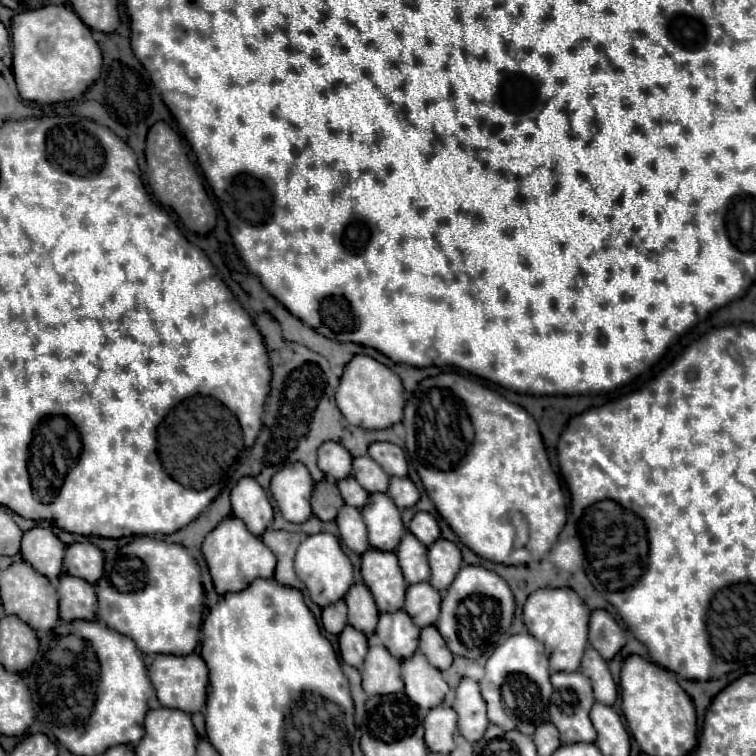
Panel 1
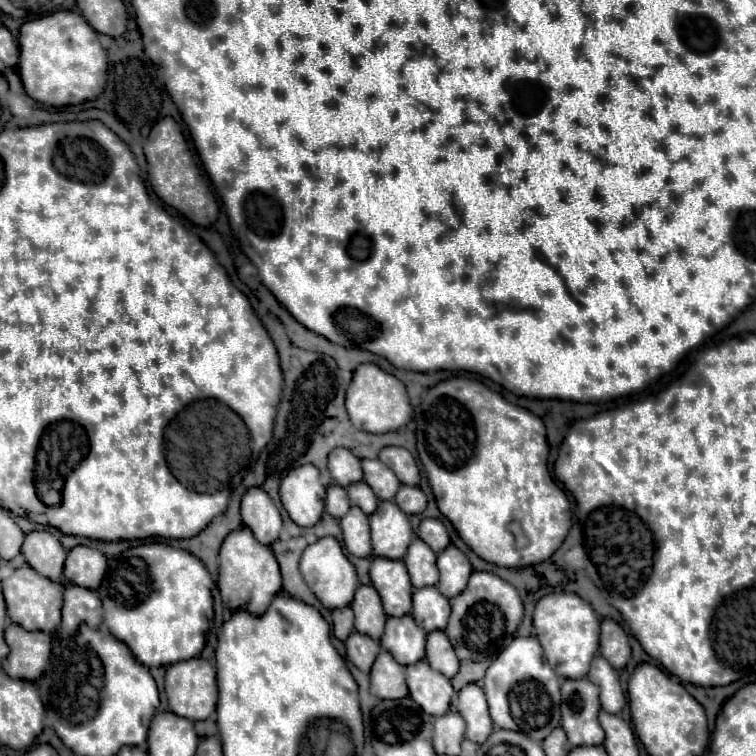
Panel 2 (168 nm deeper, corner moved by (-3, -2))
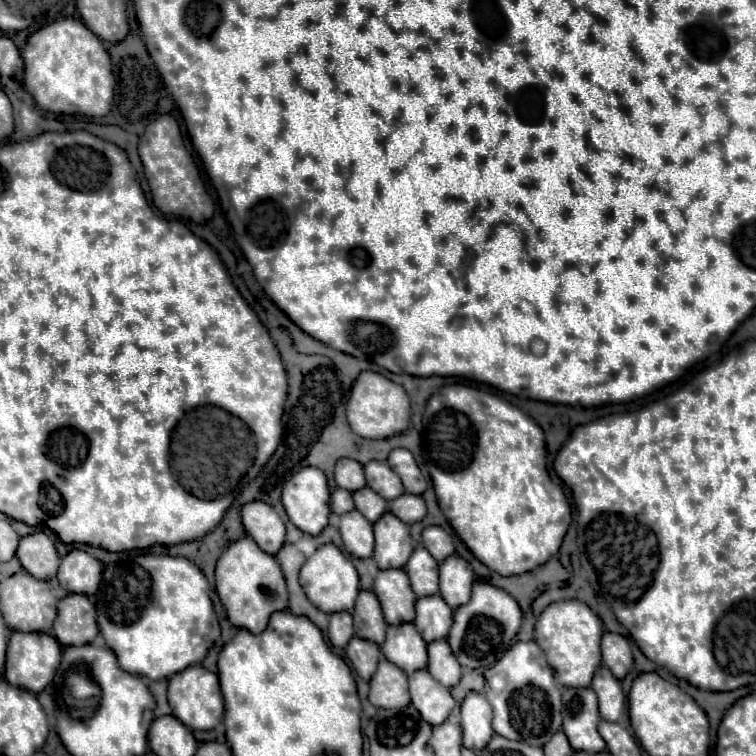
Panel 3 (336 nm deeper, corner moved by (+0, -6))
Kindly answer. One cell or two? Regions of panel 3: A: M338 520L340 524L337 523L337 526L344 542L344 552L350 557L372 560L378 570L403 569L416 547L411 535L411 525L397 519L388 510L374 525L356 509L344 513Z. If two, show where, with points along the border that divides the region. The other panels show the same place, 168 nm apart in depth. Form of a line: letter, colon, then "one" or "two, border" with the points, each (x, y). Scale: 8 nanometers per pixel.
A: two, border (373, 525), (372, 535), (374, 543), (372, 545), (372, 559)

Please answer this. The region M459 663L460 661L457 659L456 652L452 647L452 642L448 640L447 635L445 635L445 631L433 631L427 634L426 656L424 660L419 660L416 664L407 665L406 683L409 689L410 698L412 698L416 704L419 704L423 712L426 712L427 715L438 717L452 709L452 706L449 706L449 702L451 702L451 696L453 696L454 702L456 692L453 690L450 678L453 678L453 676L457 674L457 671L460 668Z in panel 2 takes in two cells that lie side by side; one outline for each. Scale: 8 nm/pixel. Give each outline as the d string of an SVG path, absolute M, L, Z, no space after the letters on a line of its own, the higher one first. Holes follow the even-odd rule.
M433 631L427 634L426 656L424 658L437 672L442 672L443 676L453 678L459 670L460 661L456 652L445 635L445 631Z
M419 660L416 664L407 665L406 683L410 698L412 698L416 704L419 704L423 712L426 712L427 715L438 717L452 709L452 706L449 706L449 702L451 702L451 696L453 696L454 702L456 692L453 690L450 679L443 676L442 672L437 672L434 668L431 668L427 660Z

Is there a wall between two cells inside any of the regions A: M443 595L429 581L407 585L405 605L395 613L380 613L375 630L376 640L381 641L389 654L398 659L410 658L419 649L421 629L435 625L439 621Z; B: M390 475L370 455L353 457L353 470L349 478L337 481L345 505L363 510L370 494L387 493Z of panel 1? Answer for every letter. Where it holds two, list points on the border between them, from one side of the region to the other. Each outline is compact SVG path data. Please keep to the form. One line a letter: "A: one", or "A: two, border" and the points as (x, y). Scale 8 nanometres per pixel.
A: two, border (403, 608), (411, 619), (420, 629)
B: two, border (351, 474), (360, 484), (370, 493)

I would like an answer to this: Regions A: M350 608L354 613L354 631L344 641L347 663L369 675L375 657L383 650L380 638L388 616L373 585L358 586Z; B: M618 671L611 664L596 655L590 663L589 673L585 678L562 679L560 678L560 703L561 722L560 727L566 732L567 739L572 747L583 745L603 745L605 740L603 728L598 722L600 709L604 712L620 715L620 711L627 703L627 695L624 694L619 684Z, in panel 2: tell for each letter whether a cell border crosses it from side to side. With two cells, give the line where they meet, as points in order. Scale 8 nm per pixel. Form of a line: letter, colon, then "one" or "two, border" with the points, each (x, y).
A: two, border (354, 631), (369, 635), (379, 641)
B: two, border (586, 676), (598, 688), (601, 708)

